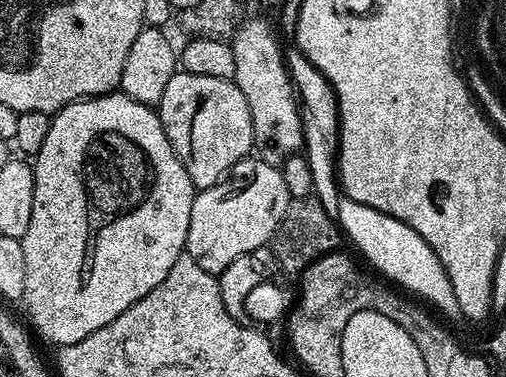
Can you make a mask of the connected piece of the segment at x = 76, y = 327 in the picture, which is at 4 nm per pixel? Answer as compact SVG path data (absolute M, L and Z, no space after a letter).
M119 91L103 93L101 97L86 97L82 101L75 101L58 110L52 117L50 131L46 135L46 140L42 142L42 151L38 151L35 162L32 165L32 170L34 171L34 211L30 211L30 227L26 227L26 235L20 238L22 251L26 254L26 291L22 298L22 305L28 308L28 317L32 320L33 327L46 340L53 341L53 346L59 347L69 345L70 343L78 343L78 339L86 339L86 335L94 335L94 331L98 331L98 327L106 327L106 323L118 319L118 315L122 315L122 311L126 311L134 303L138 303L138 299L150 295L150 291L154 291L154 287L158 287L158 283L162 283L162 279L166 279L166 275L170 275L170 267L174 267L174 263L178 258L185 256L186 253L188 232L190 231L190 207L194 203L198 190L193 185L190 175L186 175L186 167L182 167L182 163L178 159L178 155L174 151L170 139L166 139L166 131L160 122L159 112L153 106L138 103L134 99L127 97L125 93Z

